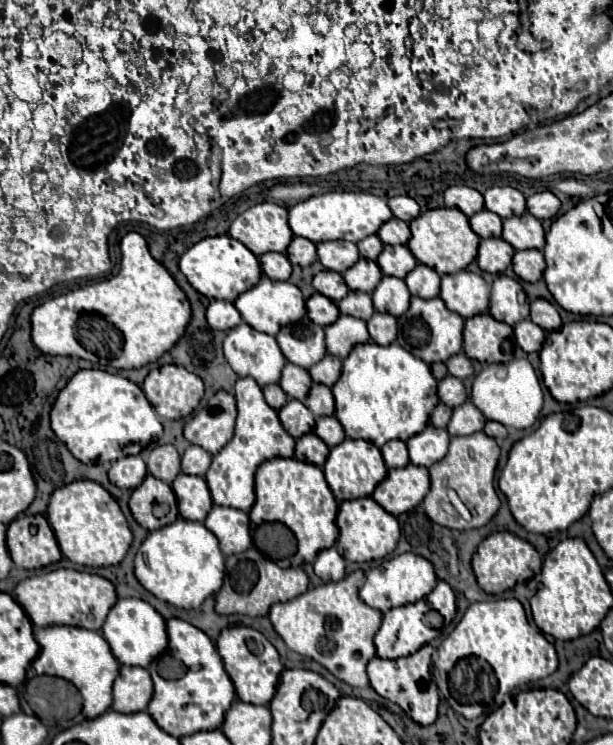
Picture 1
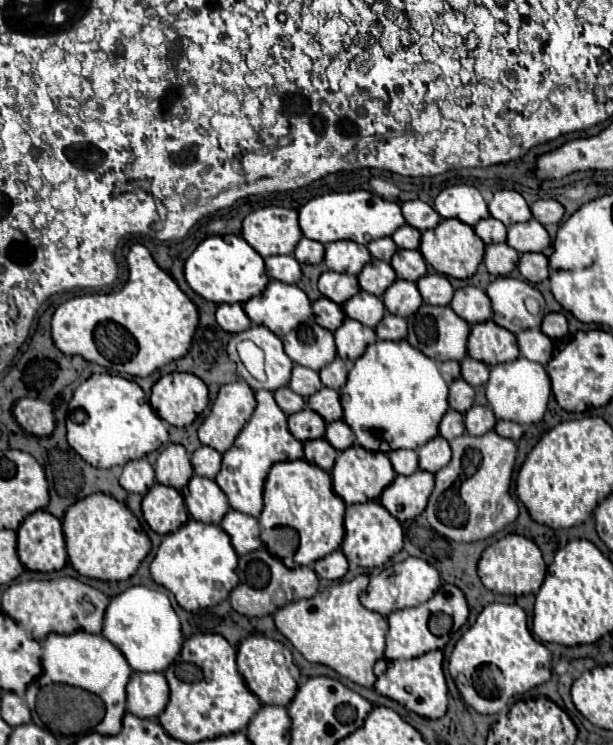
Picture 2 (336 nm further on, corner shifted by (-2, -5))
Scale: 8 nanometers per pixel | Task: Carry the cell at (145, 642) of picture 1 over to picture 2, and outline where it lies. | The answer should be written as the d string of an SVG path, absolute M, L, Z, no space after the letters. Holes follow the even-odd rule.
M144 585L130 587L112 597L106 609L102 635L122 651L134 671L164 671L176 659L184 641L180 619L172 609L170 599L162 591Z

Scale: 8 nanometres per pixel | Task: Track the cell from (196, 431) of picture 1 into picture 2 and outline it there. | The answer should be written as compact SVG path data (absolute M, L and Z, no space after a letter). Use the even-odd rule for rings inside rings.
M244 379L222 385L210 409L210 415L198 429L200 441L220 453L228 451L236 435L252 417L254 407L256 407L254 391Z

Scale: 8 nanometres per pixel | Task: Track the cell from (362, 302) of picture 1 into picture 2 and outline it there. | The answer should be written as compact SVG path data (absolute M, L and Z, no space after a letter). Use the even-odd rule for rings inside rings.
M360 291L358 295L350 297L344 303L344 311L346 311L346 315L350 319L356 319L362 325L374 329L382 321L382 317L386 313L386 307L384 307L384 303L382 303L380 297L370 295L366 291Z

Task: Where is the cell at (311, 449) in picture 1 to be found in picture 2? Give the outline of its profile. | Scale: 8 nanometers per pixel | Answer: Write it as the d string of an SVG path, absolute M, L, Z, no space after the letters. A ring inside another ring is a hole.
M314 439L314 441L306 441L304 443L304 459L308 463L314 463L326 471L332 469L338 451L334 447L330 447L330 443L326 443L326 439Z

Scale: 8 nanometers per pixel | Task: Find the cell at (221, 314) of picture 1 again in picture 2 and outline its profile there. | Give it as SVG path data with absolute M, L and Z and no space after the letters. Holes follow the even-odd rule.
M222 303L216 311L216 321L228 333L240 333L252 325L240 303L232 303L232 305Z

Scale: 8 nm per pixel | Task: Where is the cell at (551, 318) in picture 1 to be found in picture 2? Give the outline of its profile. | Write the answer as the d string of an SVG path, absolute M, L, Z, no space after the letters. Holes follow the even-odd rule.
M548 313L542 321L542 333L550 339L564 339L568 335L568 321L562 313Z

